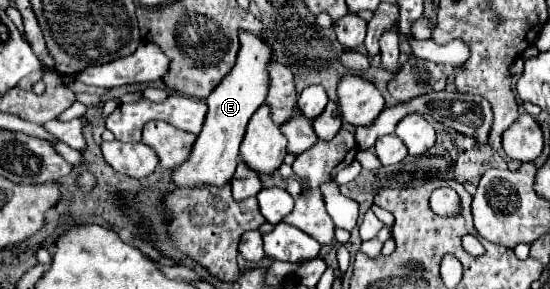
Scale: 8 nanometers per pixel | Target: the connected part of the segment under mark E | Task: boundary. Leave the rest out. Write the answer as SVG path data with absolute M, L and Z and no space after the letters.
M239 29L239 53L233 69L223 77L223 81L213 89L213 93L205 99L209 105L207 119L203 131L199 133L189 159L173 171L173 181L177 187L193 187L193 185L225 185L231 181L235 167L239 163L239 145L245 135L245 127L251 115L265 103L269 73L267 67L273 59L273 49L267 43L265 35L255 35L251 31Z

